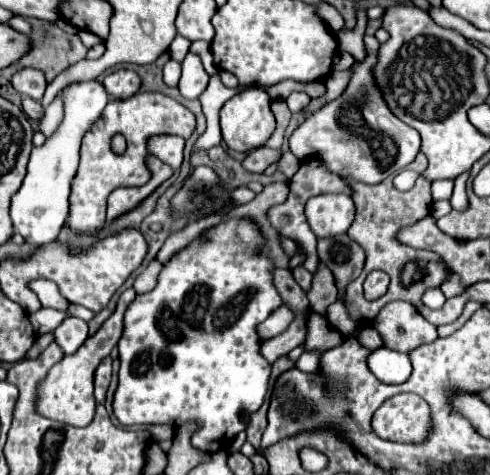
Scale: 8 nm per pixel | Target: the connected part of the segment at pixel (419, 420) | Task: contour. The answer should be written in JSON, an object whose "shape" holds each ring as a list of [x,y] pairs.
{"shape":[[[402,393],[386,400],[374,413],[371,424],[382,439],[416,438],[416,442],[422,442],[418,438],[426,440],[432,420],[428,404],[420,396]]]}

